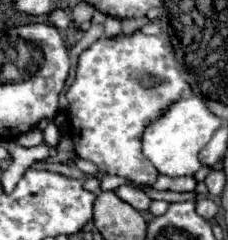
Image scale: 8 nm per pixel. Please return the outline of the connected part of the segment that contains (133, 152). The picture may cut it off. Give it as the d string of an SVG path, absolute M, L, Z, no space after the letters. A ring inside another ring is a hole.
M133 32L129 36L115 38L99 38L79 56L75 82L67 90L69 100L69 136L75 144L77 156L93 162L99 172L97 176L117 174L125 176L137 184L155 184L159 172L157 168L141 154L141 136L145 126L155 120L169 104L181 98L189 98L191 88L183 80L177 62L161 36L145 36L141 32Z

